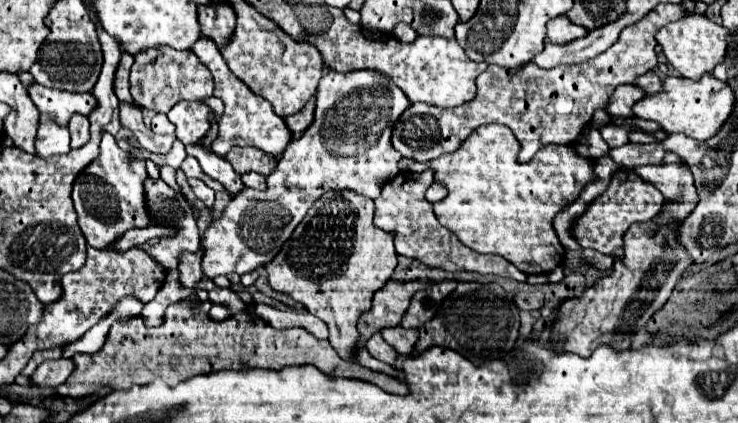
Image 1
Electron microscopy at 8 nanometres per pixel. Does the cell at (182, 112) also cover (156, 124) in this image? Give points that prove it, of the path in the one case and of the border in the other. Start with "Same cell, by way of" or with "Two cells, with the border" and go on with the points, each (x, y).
Two cells, with the border (166, 114), (167, 119), (169, 119), (169, 121), (176, 127), (174, 136)

